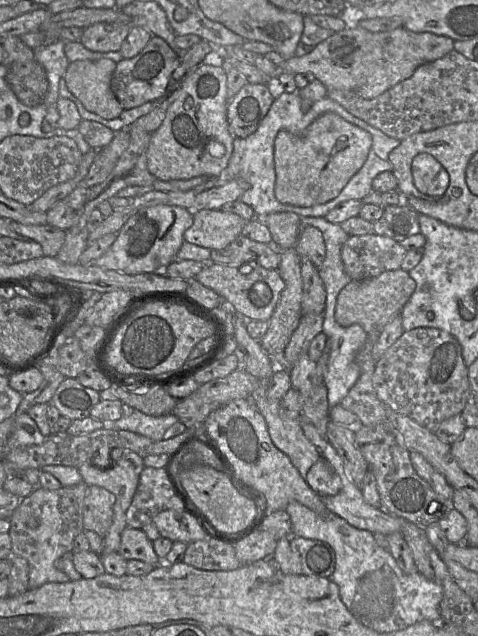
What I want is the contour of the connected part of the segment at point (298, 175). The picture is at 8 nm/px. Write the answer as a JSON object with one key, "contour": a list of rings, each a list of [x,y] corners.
{"contour":[[[336,113],[318,117],[300,136],[279,131],[273,152],[276,199],[298,207],[311,207],[334,199],[364,165],[371,147],[372,137],[367,131]]]}

